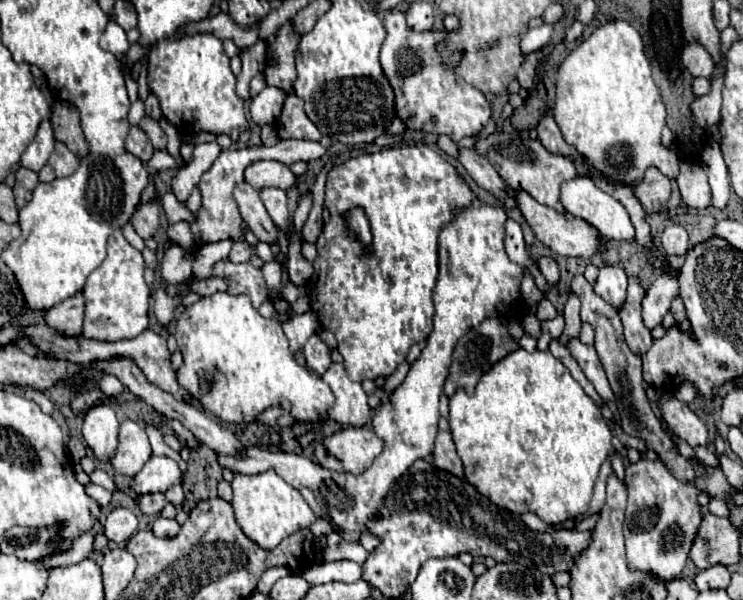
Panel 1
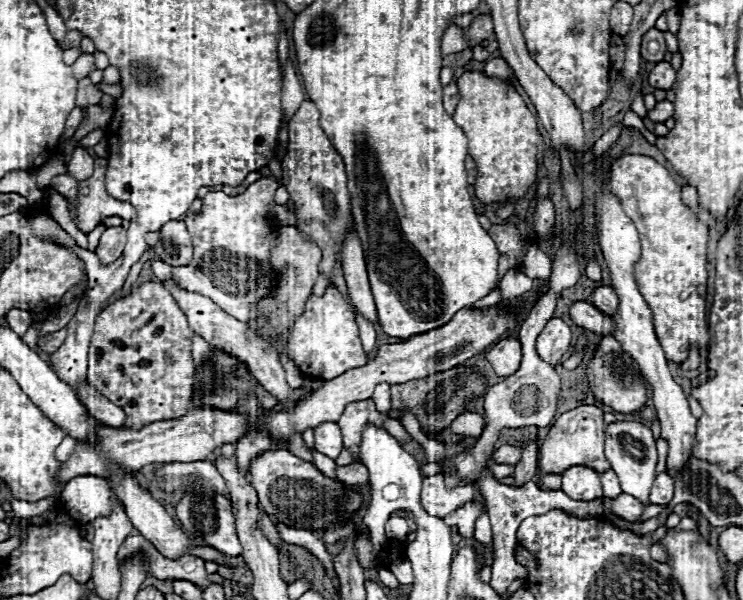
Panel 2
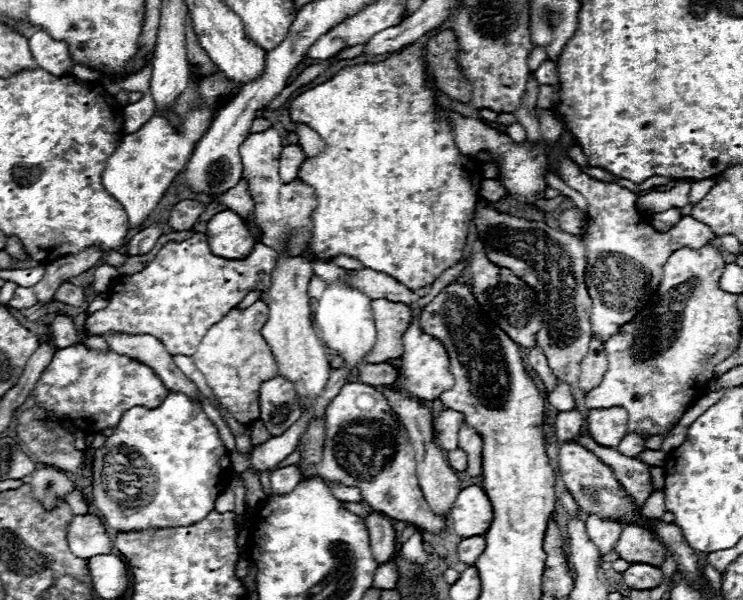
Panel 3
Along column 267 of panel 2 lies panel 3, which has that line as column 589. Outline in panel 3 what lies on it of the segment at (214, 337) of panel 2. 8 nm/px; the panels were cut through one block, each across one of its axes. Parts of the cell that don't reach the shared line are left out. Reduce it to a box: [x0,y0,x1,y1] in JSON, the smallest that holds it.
[580,338,606,392]

